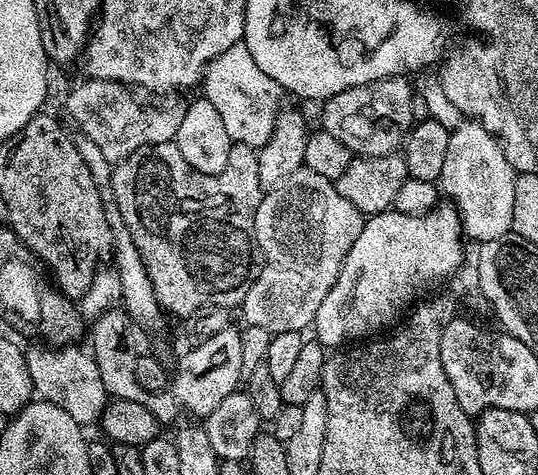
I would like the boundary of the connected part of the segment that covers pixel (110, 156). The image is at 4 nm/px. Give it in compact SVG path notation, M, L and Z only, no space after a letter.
M96 78L83 80L80 86L73 87L67 94L67 114L75 121L78 133L93 140L93 144L101 148L101 156L105 156L105 160L112 164L156 143L172 141L179 127L178 109L159 110L156 114L150 114L139 107L138 100L131 94L134 93L122 82Z

